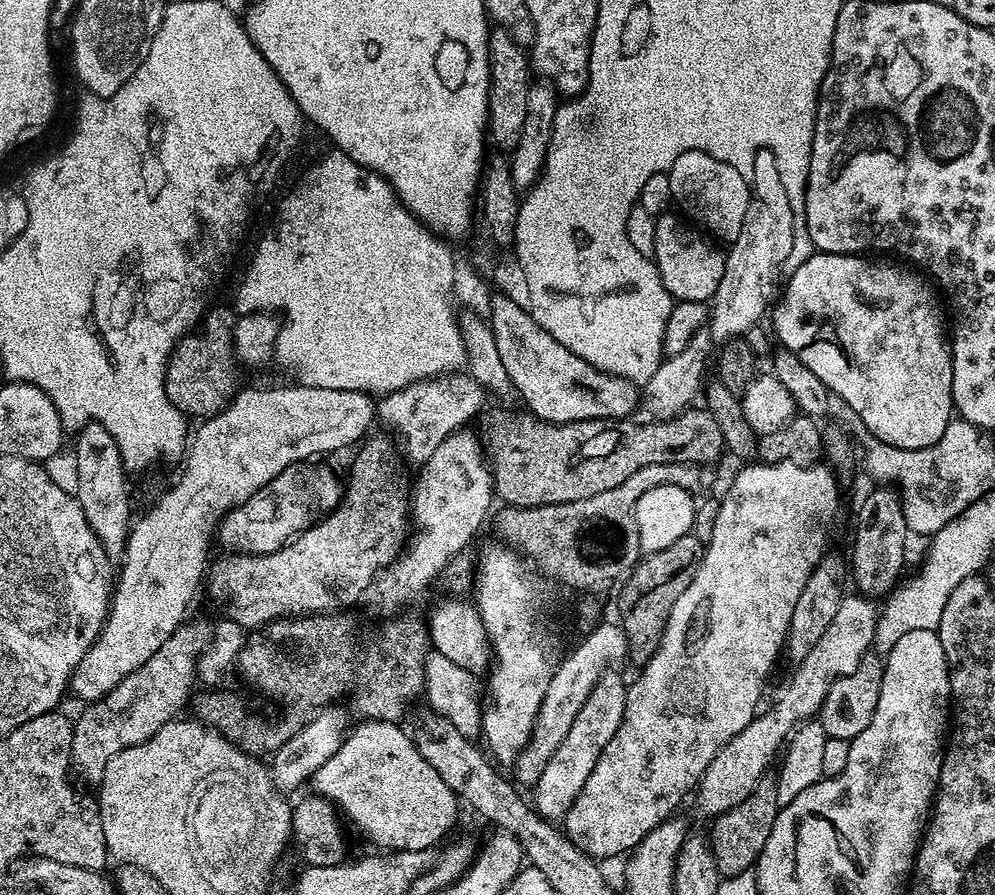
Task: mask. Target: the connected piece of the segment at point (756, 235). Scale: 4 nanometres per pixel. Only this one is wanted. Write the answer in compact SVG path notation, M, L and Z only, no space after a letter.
M753 198L748 203L746 210L746 222L742 222L742 230L736 240L731 241L724 258L722 270L722 282L718 282L718 290L710 301L710 331L713 341L723 342L743 337L752 326L764 320L764 311L769 311L774 297L777 295L776 279L784 272L786 262L794 242L794 226L791 224L791 212L785 207L779 207L773 203L764 203L760 199Z

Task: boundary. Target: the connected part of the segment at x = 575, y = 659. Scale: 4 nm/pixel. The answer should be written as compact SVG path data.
M597 623L591 629L593 631L565 658L557 663L552 670L550 686L546 686L546 698L542 698L542 706L536 715L532 737L528 739L528 744L516 756L514 765L514 780L517 785L535 785L536 779L546 770L546 762L554 758L554 750L562 746L562 738L566 738L566 733L570 731L570 725L574 718L578 718L578 710L582 710L582 705L586 703L586 698L590 698L590 690L594 690L600 677L609 671L612 659L620 660L629 655L628 639L624 637L624 629L619 623L612 624Z

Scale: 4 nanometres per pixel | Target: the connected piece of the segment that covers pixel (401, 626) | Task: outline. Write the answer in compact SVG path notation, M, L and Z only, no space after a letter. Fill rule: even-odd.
M336 610L331 614L302 614L302 622L295 618L269 620L247 637L238 672L258 691L281 700L288 712L298 704L319 710L339 701L339 696L352 688L350 708L360 718L403 721L404 711L424 692L424 660L430 651L425 621L397 615L381 626L376 641L363 644L355 622L347 615L347 611Z

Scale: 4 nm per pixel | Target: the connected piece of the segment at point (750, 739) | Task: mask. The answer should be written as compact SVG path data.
M848 594L843 597L830 626L806 658L795 665L796 673L793 674L792 681L781 690L780 697L768 709L765 707L757 714L750 726L746 726L746 730L734 734L734 738L730 738L730 742L726 742L726 746L718 750L714 762L706 766L695 796L697 795L697 806L708 818L715 818L721 812L738 806L742 798L750 795L750 790L758 786L758 778L762 778L762 774L773 767L792 733L819 713L830 686L834 686L838 678L854 674L854 670L858 670L860 659L869 655L876 638L878 608L877 605L871 604L873 601L867 595L855 595Z

